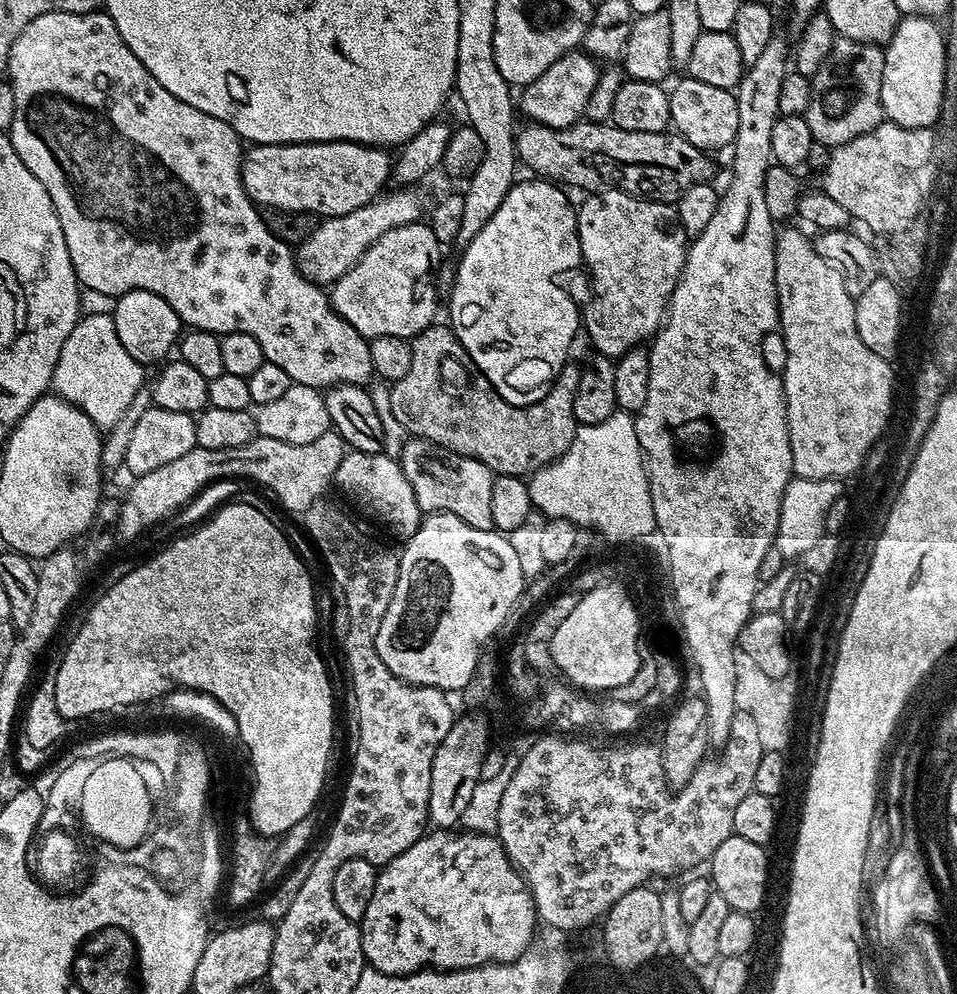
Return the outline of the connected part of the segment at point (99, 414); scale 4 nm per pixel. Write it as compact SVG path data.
M81 315L64 342L54 366L51 387L55 395L89 416L101 430L112 429L143 387L145 365L130 358L117 340L111 315Z

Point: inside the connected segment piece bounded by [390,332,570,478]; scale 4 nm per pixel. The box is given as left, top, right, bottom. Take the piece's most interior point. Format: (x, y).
(467, 417)

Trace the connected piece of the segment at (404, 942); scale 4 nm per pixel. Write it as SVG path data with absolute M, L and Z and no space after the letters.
M432 830L427 834L420 837L419 840L414 842L414 846L410 846L403 852L402 854L398 854L389 864L383 865L379 869L376 884L372 888L372 895L368 897L368 905L366 906L366 910L364 911L364 917L358 921L358 927L360 929L360 946L364 951L365 961L375 971L384 972L387 976L406 976L410 972L418 972L421 971L425 966L432 970L459 970L462 968L479 968L482 964L511 964L512 961L517 960L523 952L529 951L530 945L528 944L532 940L532 931L535 930L536 924L538 925L538 917L536 914L536 906L531 896L531 893L528 891L523 877L516 871L515 868L512 867L512 861L509 860L508 856L504 853L504 847L500 845L499 839L495 835L492 834L477 834L471 830L465 831L463 833L465 836L452 836L456 834L449 834L444 830Z

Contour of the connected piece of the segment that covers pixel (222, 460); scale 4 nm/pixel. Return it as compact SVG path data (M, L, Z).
M334 430L322 434L320 438L305 444L291 444L290 442L278 442L274 438L263 438L264 456L247 456L249 453L242 448L234 450L206 450L205 448L191 448L182 458L174 458L174 462L166 462L166 466L158 466L158 470L150 470L150 474L142 474L135 477L124 496L124 505L120 508L120 532L121 541L136 540L147 528L155 526L159 520L167 518L171 512L176 512L187 500L192 500L207 484L220 480L223 476L245 476L256 484L265 484L276 495L276 500L288 512L302 514L315 500L321 499L324 492L333 483L338 466L346 455L344 439Z

